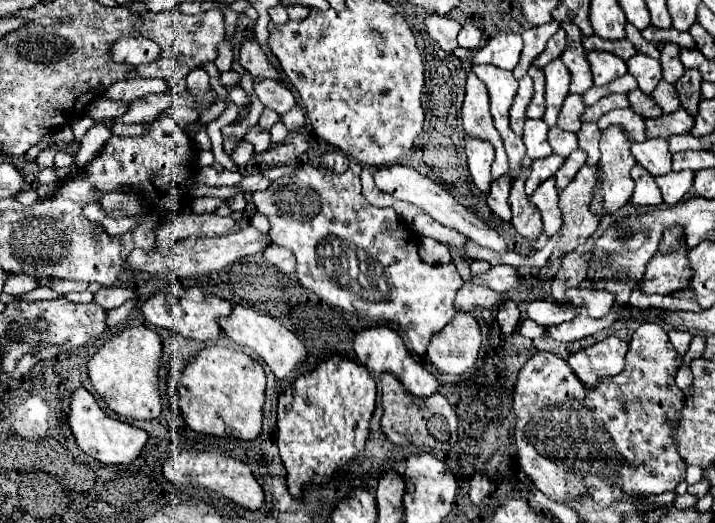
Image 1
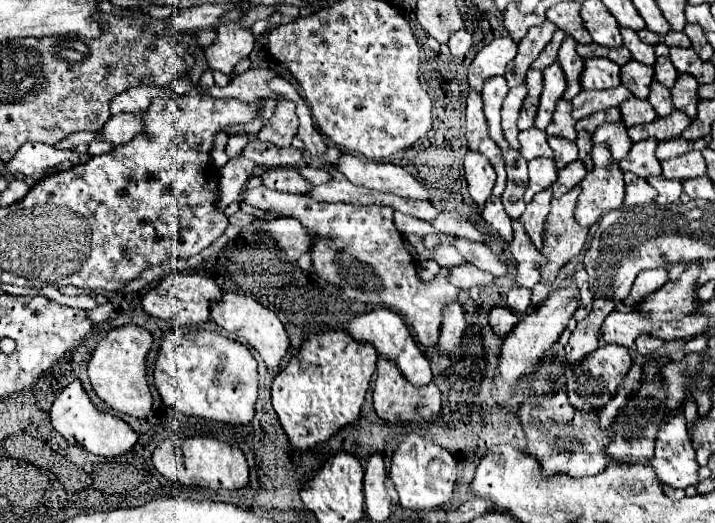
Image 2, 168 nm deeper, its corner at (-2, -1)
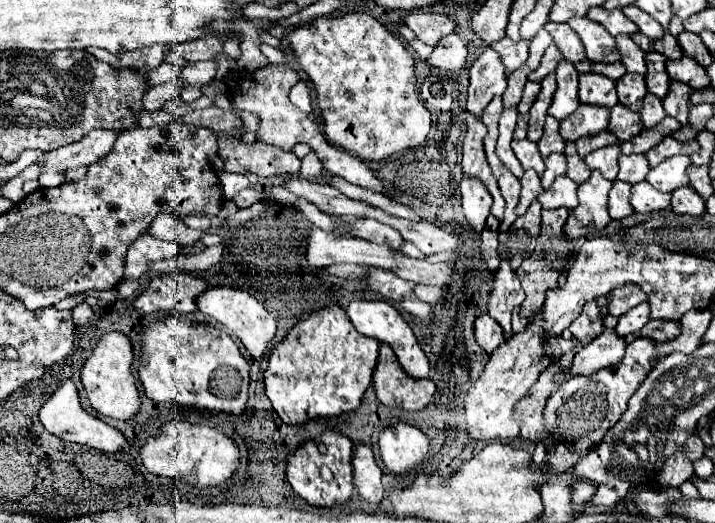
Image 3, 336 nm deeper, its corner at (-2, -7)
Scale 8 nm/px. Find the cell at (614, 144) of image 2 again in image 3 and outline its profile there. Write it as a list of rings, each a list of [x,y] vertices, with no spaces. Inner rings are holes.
[[[609,145],[609,147],[603,147],[603,149],[597,149],[593,151],[591,155],[585,157],[585,163],[589,165],[589,169],[597,169],[601,171],[601,175],[609,181],[615,181],[617,177],[617,157],[621,155],[621,149],[619,145]]]

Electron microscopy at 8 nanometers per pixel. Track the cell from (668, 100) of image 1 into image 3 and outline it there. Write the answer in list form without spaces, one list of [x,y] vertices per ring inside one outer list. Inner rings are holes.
[[[645,95],[643,99],[643,107],[639,111],[639,117],[641,117],[641,123],[649,129],[649,127],[655,127],[655,123],[659,123],[663,117],[665,117],[665,111],[663,111],[663,103],[659,97],[655,95]]]

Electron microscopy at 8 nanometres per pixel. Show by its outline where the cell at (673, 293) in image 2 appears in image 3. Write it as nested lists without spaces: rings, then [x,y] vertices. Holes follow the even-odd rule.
[[[639,303],[637,307],[633,307],[631,311],[627,311],[625,315],[619,317],[619,323],[617,323],[615,331],[625,337],[629,333],[639,331],[647,321],[649,321],[649,305],[647,303]]]

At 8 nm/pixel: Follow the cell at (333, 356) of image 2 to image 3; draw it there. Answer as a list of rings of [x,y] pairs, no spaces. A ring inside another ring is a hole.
[[[339,305],[315,311],[293,325],[269,355],[265,369],[267,397],[277,415],[289,425],[317,417],[339,417],[359,407],[375,371],[377,351],[379,341],[359,335]]]

